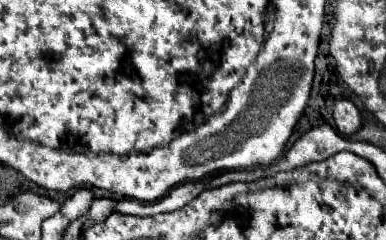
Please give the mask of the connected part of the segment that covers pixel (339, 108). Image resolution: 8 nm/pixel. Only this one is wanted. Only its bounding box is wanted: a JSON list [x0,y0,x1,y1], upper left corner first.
[334,100,362,136]

